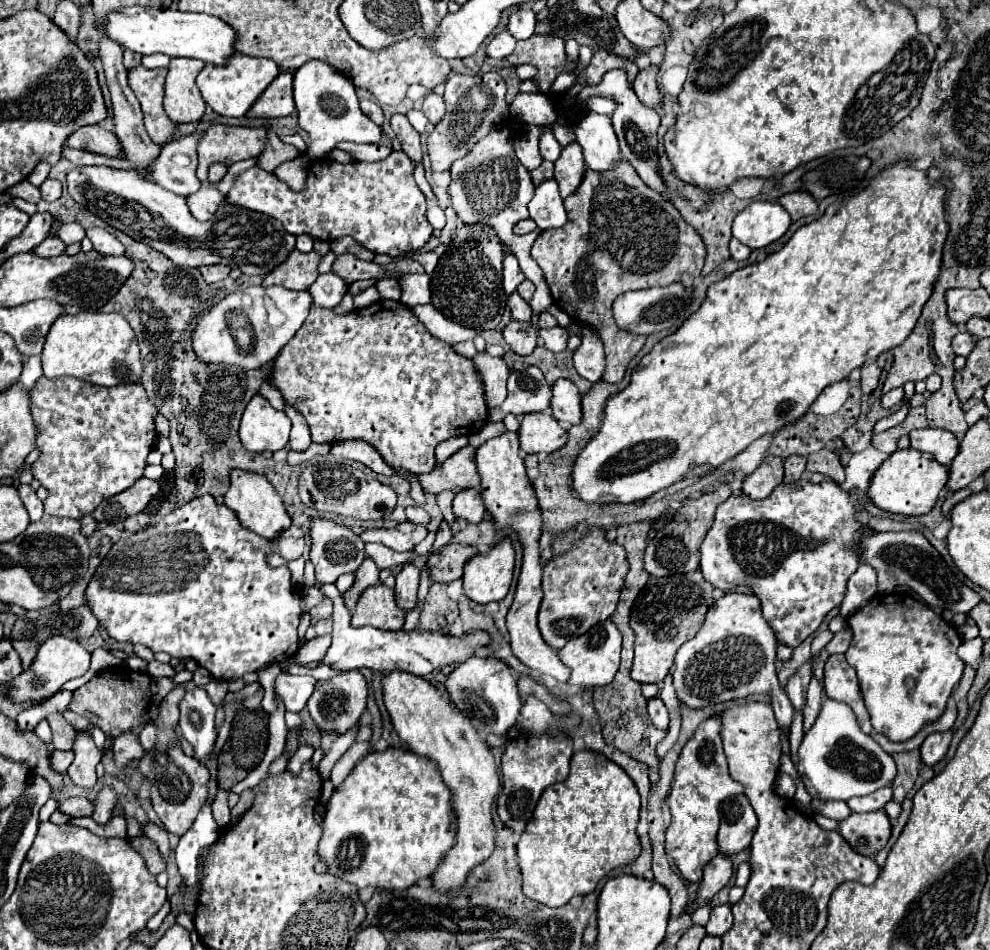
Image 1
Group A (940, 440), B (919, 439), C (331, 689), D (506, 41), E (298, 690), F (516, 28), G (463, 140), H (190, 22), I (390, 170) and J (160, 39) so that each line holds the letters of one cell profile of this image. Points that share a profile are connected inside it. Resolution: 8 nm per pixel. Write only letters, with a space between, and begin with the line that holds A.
A B
C
D
E
F
G
H J
I

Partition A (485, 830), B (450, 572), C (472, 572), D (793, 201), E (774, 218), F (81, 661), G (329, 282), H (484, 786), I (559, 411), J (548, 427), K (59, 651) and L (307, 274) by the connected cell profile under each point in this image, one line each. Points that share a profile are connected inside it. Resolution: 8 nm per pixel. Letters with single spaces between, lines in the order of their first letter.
A H
B
C
D
E
F K
G
I
J
L

